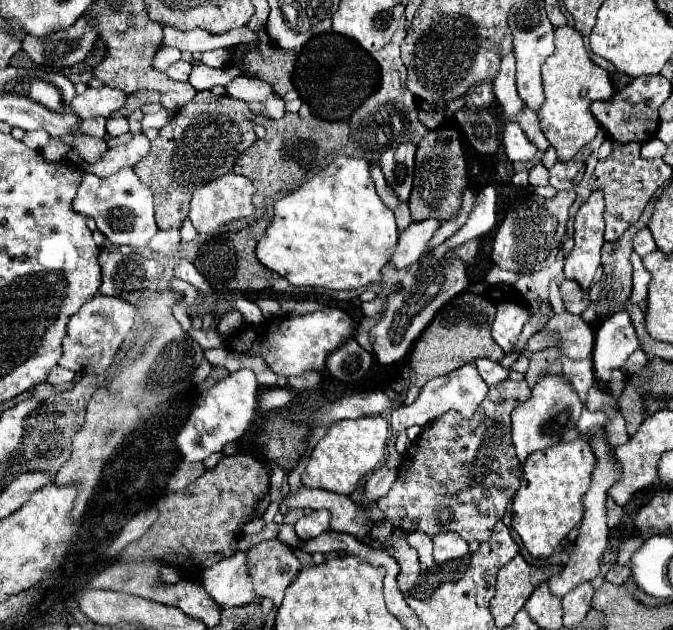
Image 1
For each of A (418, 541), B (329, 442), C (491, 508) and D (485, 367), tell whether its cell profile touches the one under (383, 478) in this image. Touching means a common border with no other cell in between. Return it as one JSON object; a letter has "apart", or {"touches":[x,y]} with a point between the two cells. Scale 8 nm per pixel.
{"A":"apart","B":{"touches":[376,468]},"C":{"touches":[389,489]},"D":"apart"}

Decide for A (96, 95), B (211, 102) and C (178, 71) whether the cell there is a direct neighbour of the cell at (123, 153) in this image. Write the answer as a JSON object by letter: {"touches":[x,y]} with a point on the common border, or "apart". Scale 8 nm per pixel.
{"A":"apart","B":{"touches":[147,155]},"C":"apart"}

